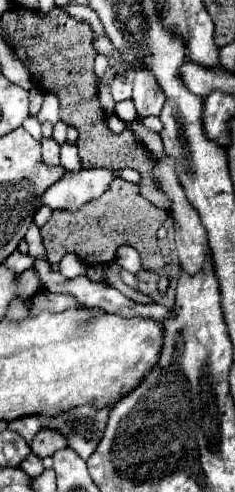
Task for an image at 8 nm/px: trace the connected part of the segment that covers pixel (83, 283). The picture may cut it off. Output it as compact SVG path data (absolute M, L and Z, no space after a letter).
M36 260L36 262L34 262L34 268L38 270L40 280L46 282L46 288L48 288L50 292L70 294L70 296L74 296L74 298L78 300L78 304L82 304L82 306L98 306L98 308L102 308L102 310L108 310L108 312L112 312L112 314L122 314L122 316L146 316L146 318L152 318L152 320L156 320L156 322L164 322L164 318L168 318L168 314L170 314L166 306L160 306L160 304L138 304L138 302L126 298L126 296L124 296L122 292L118 292L116 288L112 288L112 286L108 286L108 284L104 284L104 282L92 282L92 280L88 280L84 274L80 274L80 276L76 276L76 278L72 278L72 280L66 280L64 276L56 276L56 272L52 272L52 268L50 268L50 264L48 264L46 260Z

